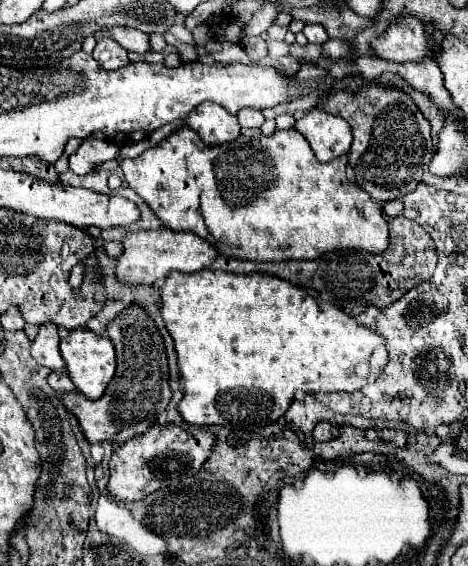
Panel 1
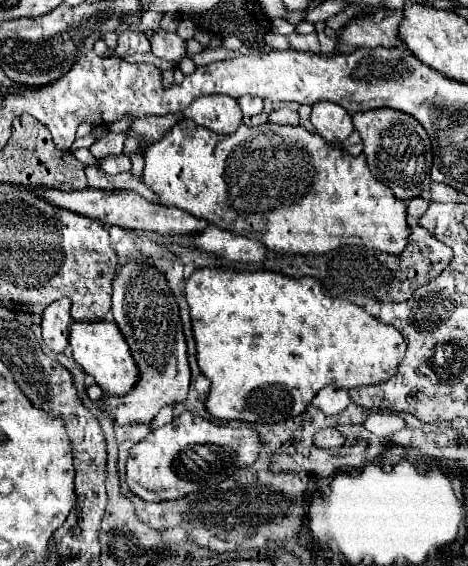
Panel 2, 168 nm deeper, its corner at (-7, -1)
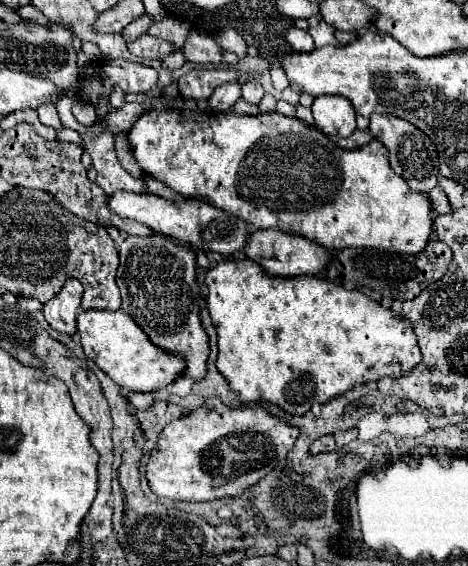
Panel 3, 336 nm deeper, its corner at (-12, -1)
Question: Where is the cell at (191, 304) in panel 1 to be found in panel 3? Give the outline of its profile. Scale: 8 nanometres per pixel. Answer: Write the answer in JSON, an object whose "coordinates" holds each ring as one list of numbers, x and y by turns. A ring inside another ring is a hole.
{"coordinates":[[224,260,220,262,218,266,214,266,212,270,208,270,206,278,204,278,204,284,208,288,208,294,206,294,206,308,210,312,210,318,216,326,216,334,218,334,218,360,216,360,216,368,218,372,228,380,230,388,234,392,238,392,238,398,242,404,250,402,250,400,256,400,256,402,270,402,270,404,276,404,280,410,288,412,288,414,306,414,310,412,312,404,318,402,318,400,332,400,336,398,338,394,344,394,348,392,352,386,356,384,366,384,366,382,374,382,378,378,384,378,384,376,390,376,390,378,398,378,402,376,404,372,412,370,418,362,420,362,420,350,418,350,418,344,416,344,416,334,412,332,412,326,408,322,402,320,402,316,394,314,392,310,386,310,382,308,378,302,366,298,364,294,356,292,356,290,344,290,340,284,334,284,332,280,326,280,326,278,316,278,316,276,296,276,296,278,270,278,262,272,260,266,256,266,254,262,250,260],[308,380,314,384,310,392,306,392,306,384]]}

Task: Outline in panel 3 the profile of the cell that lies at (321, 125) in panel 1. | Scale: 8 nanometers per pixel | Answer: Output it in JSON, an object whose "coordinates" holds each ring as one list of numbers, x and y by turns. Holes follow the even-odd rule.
{"coordinates":[[344,96,314,98,312,116,318,128,326,134,336,134,346,138,356,130,356,112,350,100,344,100]]}

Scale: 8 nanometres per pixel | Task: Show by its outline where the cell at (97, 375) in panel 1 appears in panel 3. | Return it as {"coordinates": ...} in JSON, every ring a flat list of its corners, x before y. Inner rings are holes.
{"coordinates":[[80,310,78,334,86,358,90,358,118,386,130,392,152,392,164,388,174,382,174,378,184,370,184,362,180,360,180,356,172,356,160,352,160,348,154,348,154,344,144,336,138,324,122,310]]}

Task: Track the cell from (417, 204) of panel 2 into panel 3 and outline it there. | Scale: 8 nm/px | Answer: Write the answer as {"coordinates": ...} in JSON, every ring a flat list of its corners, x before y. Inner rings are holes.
{"coordinates":[[438,186,428,194,428,200,430,200,432,212,436,212,436,214,448,214,452,210,448,204,448,198,444,196,444,192,440,192]]}

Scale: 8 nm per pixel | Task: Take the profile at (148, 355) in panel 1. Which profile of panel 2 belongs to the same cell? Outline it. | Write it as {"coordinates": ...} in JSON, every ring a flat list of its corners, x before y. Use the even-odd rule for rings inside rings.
{"coordinates":[[129,258,117,270,113,280,111,310,119,330,131,346,141,378,129,394,107,398,105,408,115,414,115,422,121,426,149,424,163,406,183,402,189,392,191,370,187,362,187,340,183,334,179,304,159,268,145,260]]}

